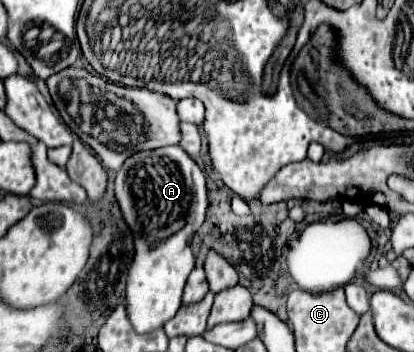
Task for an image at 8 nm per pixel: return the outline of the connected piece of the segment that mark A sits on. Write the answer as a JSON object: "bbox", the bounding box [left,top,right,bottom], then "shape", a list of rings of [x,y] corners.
{"bbox":[114,146,196,334],"shape":[[[164,146],[156,150],[142,150],[132,154],[116,174],[114,194],[116,202],[122,210],[122,218],[128,224],[134,236],[134,258],[128,270],[128,286],[126,286],[126,306],[128,316],[136,332],[146,334],[170,320],[180,304],[182,304],[182,288],[186,284],[188,274],[194,268],[196,256],[194,252],[184,252],[188,248],[190,238],[196,232],[194,208],[196,208],[196,192],[192,184],[192,170],[196,162],[180,148],[180,146]]]}

